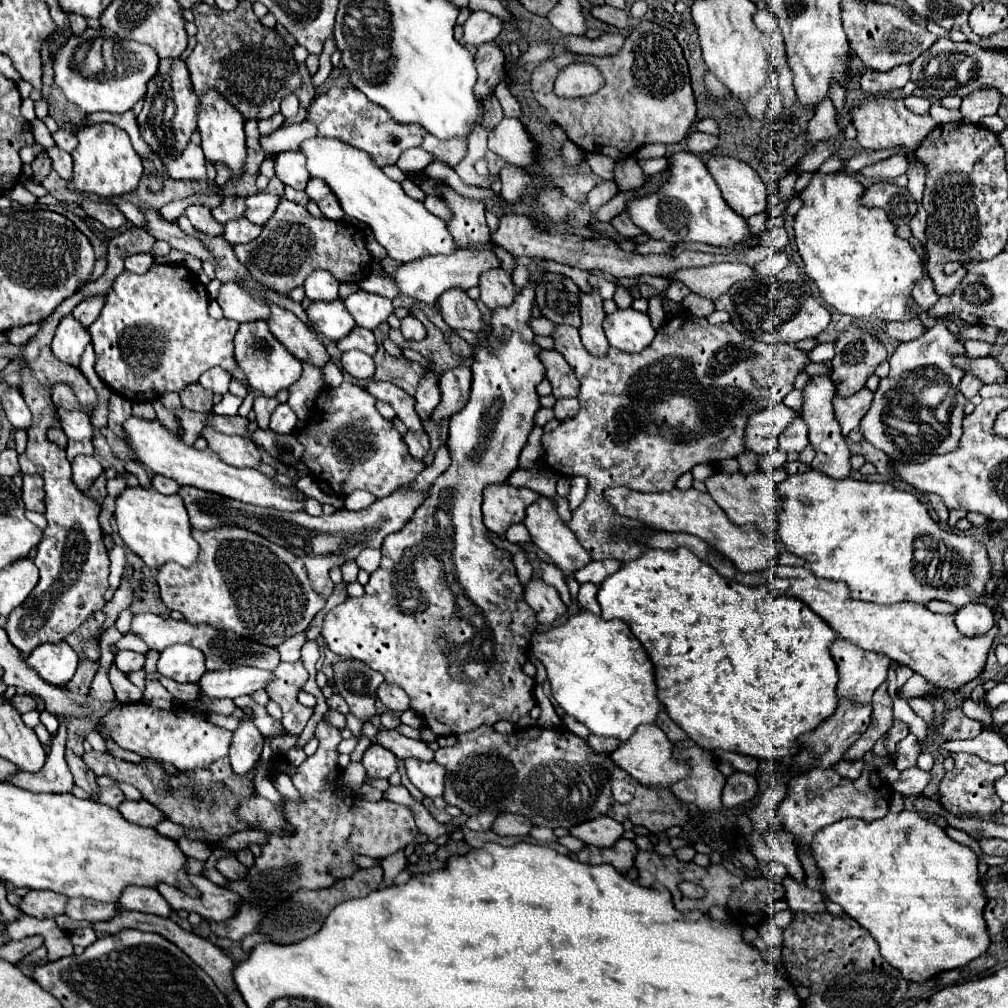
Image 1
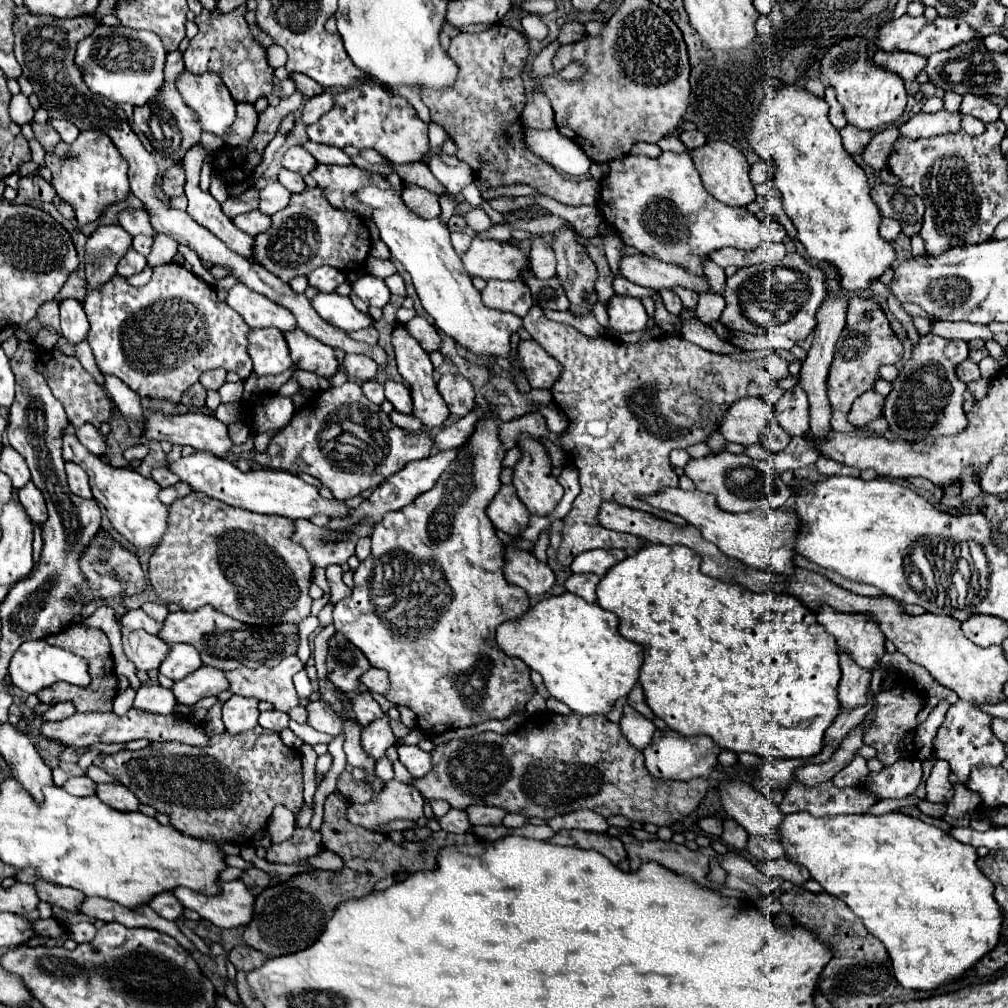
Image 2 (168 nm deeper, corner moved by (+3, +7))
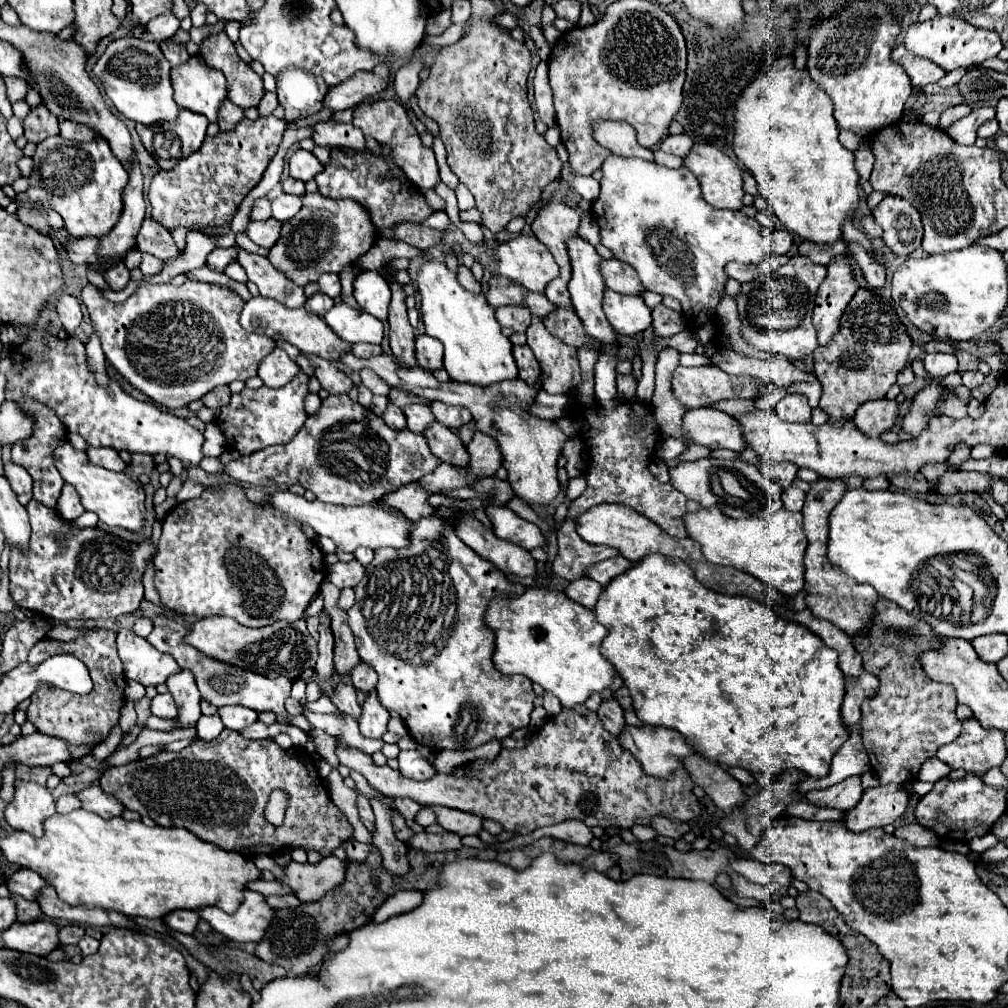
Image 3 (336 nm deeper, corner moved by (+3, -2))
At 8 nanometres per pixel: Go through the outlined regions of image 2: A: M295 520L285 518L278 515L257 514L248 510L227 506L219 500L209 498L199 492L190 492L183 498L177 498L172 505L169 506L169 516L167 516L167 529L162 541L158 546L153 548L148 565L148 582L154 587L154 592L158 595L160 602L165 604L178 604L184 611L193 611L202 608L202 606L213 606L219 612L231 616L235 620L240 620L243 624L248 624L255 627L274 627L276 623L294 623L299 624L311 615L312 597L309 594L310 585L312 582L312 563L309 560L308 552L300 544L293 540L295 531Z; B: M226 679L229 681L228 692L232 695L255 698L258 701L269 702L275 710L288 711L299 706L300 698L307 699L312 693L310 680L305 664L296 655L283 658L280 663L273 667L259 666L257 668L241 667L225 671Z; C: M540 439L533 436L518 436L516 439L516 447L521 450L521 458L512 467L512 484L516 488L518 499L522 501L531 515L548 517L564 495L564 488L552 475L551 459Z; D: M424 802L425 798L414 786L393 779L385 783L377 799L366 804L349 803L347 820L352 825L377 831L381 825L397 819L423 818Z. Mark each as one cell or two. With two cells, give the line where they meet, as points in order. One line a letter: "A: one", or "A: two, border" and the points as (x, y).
A: one
B: two, border (304, 669), (300, 669), (292, 677), (292, 683), (299, 698)
C: one
D: one

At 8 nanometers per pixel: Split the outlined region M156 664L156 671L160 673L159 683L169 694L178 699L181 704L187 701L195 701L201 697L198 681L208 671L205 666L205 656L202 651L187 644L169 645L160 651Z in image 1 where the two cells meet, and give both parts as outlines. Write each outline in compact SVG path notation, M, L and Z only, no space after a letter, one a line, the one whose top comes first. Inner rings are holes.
M187 644L169 645L160 651L156 671L178 683L198 683L208 671L202 651Z
M159 677L159 683L169 694L178 699L181 704L187 701L195 701L201 697L198 683L178 683L168 677Z

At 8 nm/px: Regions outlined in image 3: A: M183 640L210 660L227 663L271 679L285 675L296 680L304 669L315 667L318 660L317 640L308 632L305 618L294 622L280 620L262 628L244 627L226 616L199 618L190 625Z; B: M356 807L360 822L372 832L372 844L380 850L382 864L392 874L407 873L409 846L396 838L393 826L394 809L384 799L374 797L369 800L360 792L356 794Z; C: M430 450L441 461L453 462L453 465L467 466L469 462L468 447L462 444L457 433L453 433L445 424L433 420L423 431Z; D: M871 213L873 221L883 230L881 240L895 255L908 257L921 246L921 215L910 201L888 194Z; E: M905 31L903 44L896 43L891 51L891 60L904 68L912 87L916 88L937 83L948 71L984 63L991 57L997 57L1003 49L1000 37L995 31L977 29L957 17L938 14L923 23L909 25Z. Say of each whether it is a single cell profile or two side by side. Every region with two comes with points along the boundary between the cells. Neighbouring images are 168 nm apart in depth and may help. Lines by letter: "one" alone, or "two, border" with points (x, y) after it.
A: one
B: two, border (369, 800), (368, 802), (374, 815), (373, 832)
C: one
D: one
E: two, border (903, 43), (903, 46), (909, 52), (931, 60), (946, 72)

